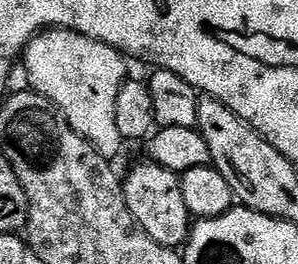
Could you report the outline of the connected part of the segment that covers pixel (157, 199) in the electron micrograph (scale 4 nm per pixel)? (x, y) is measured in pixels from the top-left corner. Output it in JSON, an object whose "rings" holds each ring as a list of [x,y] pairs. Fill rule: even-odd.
{"rings":[[[142,161],[142,166],[137,166],[129,175],[124,175],[125,199],[131,216],[137,221],[137,226],[164,246],[174,248],[184,247],[189,241],[191,229],[191,215],[187,204],[183,201],[183,188],[181,175],[173,170],[163,168],[158,162]]]}

